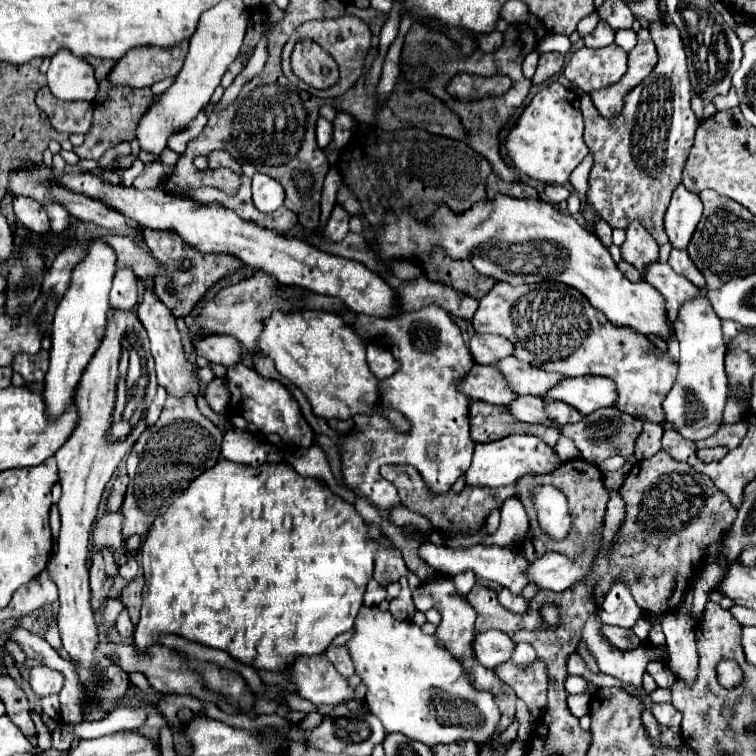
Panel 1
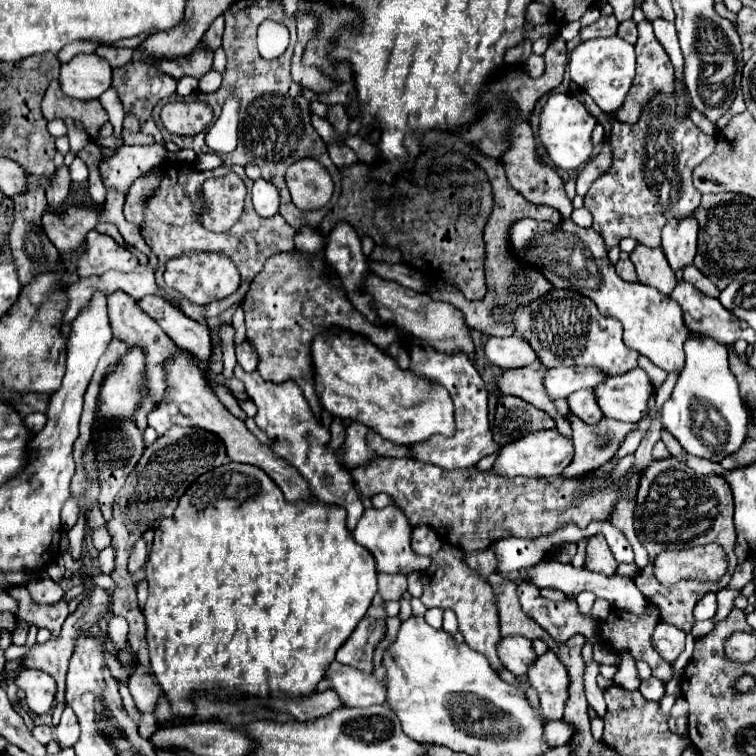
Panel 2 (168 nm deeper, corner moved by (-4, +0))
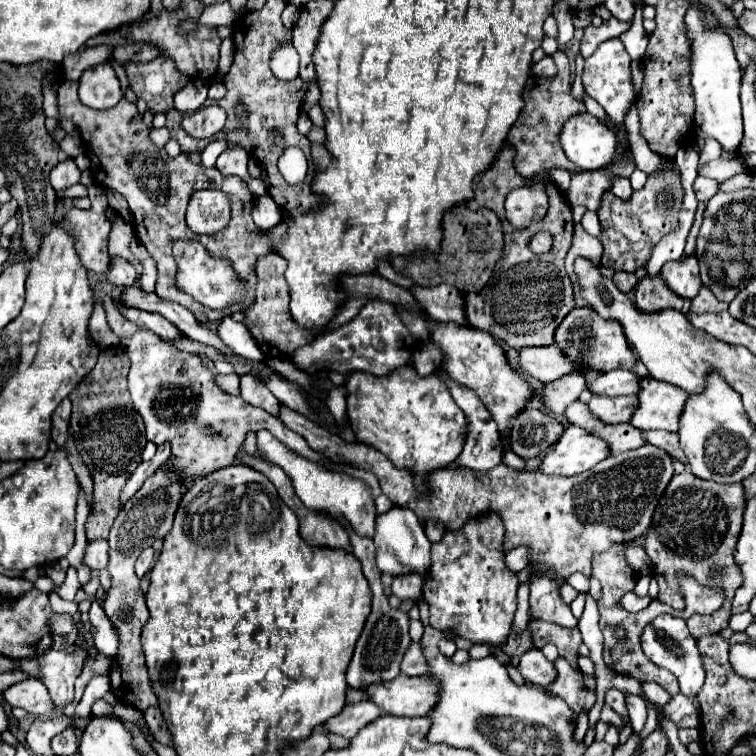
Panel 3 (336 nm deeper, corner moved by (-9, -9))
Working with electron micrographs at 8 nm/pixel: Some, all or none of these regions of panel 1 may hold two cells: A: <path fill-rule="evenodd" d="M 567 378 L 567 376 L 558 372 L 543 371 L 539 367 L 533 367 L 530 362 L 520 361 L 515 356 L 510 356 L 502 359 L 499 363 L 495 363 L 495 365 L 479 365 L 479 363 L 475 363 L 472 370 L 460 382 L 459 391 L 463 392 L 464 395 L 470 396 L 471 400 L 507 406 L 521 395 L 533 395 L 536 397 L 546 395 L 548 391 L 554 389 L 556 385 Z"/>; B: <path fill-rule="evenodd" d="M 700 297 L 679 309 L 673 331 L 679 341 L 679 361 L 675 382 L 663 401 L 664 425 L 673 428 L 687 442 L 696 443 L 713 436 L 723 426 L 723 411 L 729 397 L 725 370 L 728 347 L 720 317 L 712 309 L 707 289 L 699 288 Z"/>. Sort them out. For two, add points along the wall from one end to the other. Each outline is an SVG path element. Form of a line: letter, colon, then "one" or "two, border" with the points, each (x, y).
A: two, border (494, 365), (501, 372), (505, 381), (519, 395)
B: one

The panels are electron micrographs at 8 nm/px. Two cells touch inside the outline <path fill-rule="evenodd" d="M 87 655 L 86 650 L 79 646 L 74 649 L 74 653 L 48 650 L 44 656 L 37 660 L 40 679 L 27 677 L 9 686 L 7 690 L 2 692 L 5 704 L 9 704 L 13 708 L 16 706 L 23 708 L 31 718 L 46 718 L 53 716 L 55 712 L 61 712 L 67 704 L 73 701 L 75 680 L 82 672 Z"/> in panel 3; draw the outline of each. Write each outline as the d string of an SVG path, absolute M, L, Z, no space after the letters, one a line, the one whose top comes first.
M77 646L74 653L50 649L38 658L40 679L48 688L57 713L73 701L75 680L82 672L87 655L86 650Z
M27 677L9 686L2 695L5 704L13 708L23 708L31 718L46 718L56 712L56 705L42 679Z

